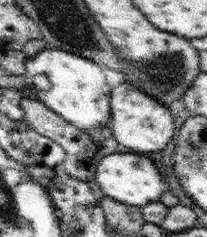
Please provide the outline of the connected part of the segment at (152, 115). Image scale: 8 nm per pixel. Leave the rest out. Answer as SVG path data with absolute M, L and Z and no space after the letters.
M125 80L110 90L110 108L109 126L118 143L119 152L146 156L151 154L153 157L163 151L172 138L177 136L170 108L134 86L131 81Z

